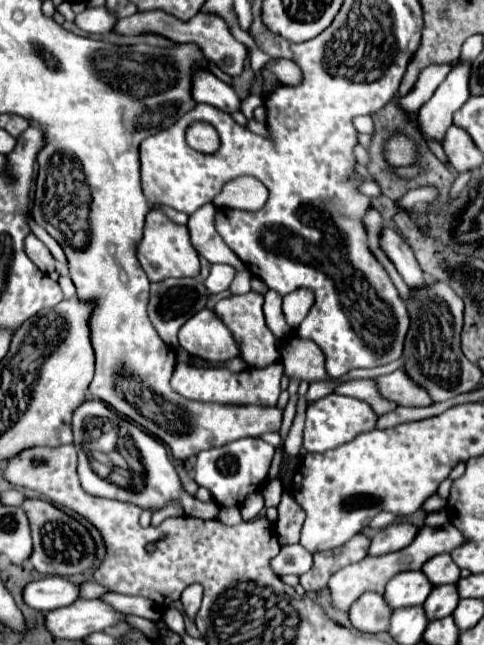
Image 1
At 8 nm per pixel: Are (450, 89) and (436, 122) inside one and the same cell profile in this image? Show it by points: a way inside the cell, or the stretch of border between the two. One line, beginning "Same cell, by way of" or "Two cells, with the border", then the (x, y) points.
Same cell, by way of (445, 106)

